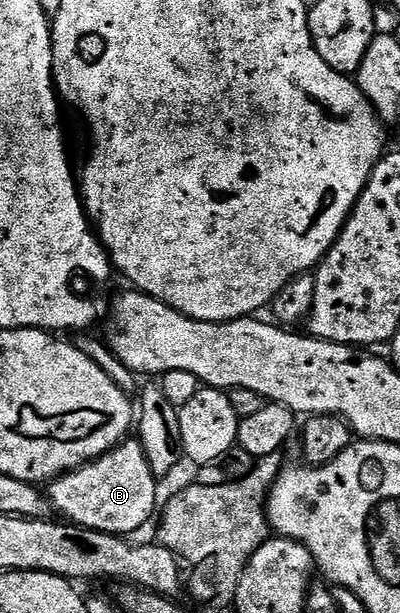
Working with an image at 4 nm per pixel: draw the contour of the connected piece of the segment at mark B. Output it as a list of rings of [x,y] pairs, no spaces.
[[[141,446],[121,451],[63,476],[49,488],[49,502],[63,520],[88,531],[119,537],[134,537],[130,535],[149,525],[158,507],[159,480],[154,478]]]

